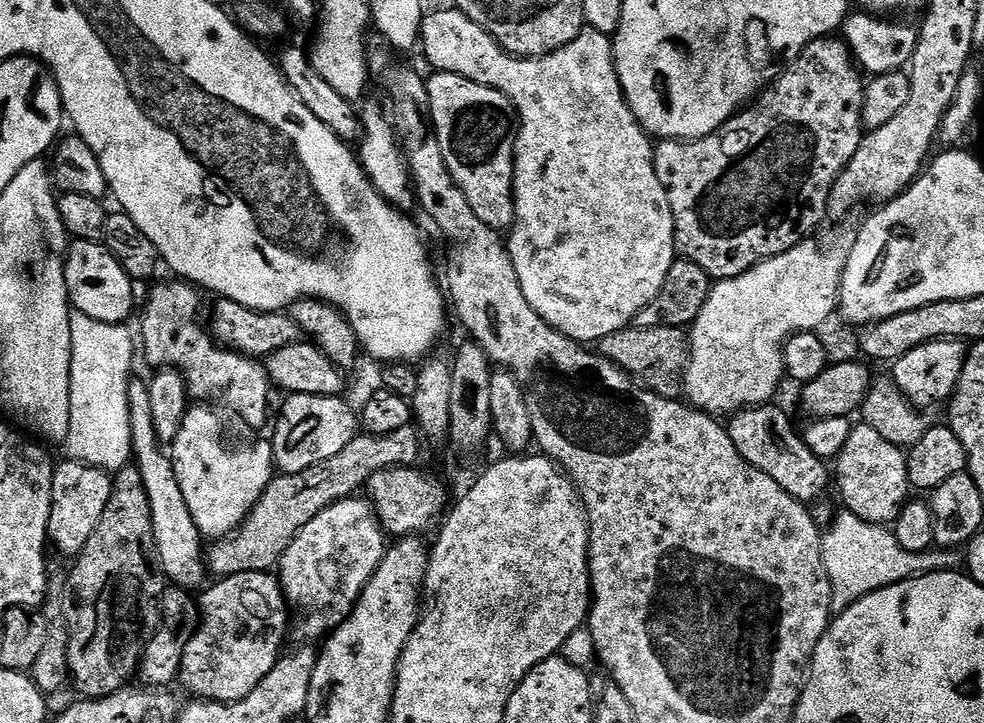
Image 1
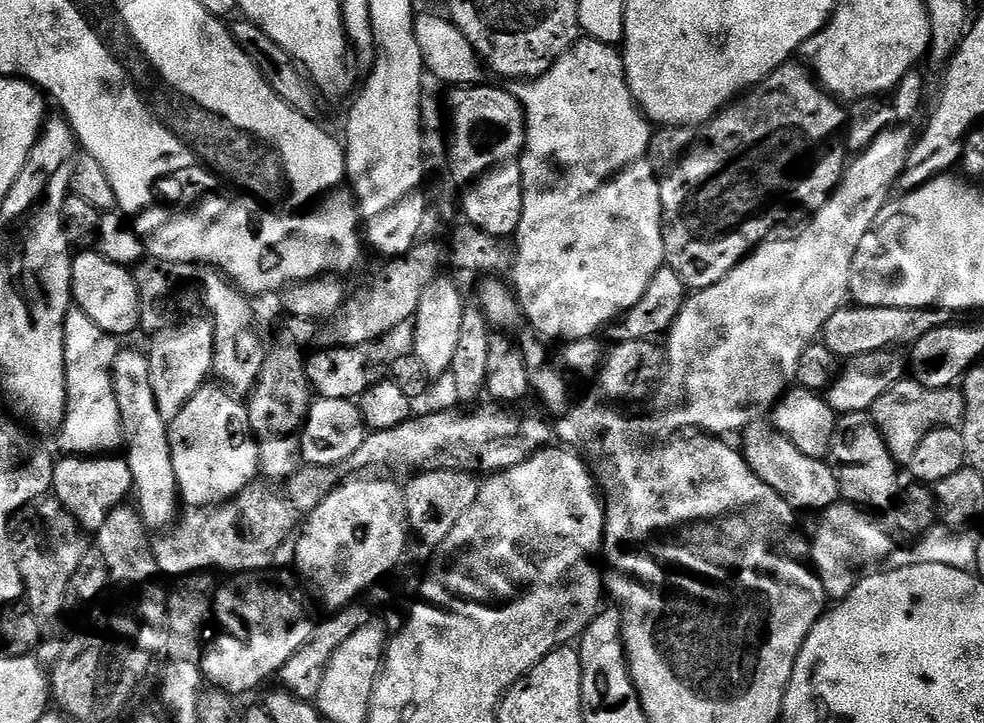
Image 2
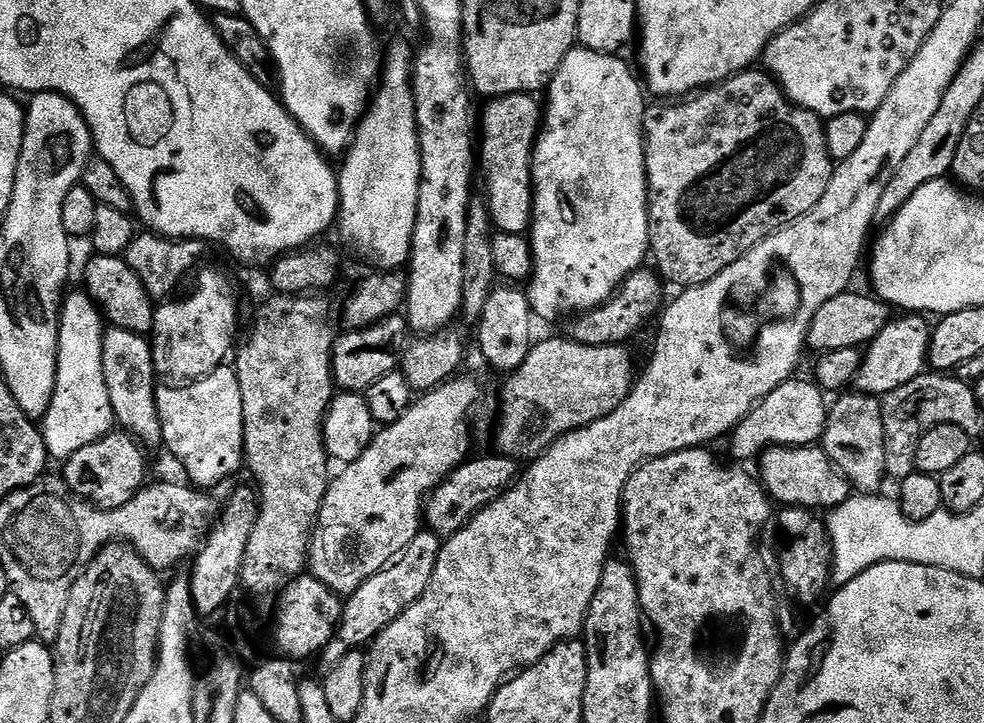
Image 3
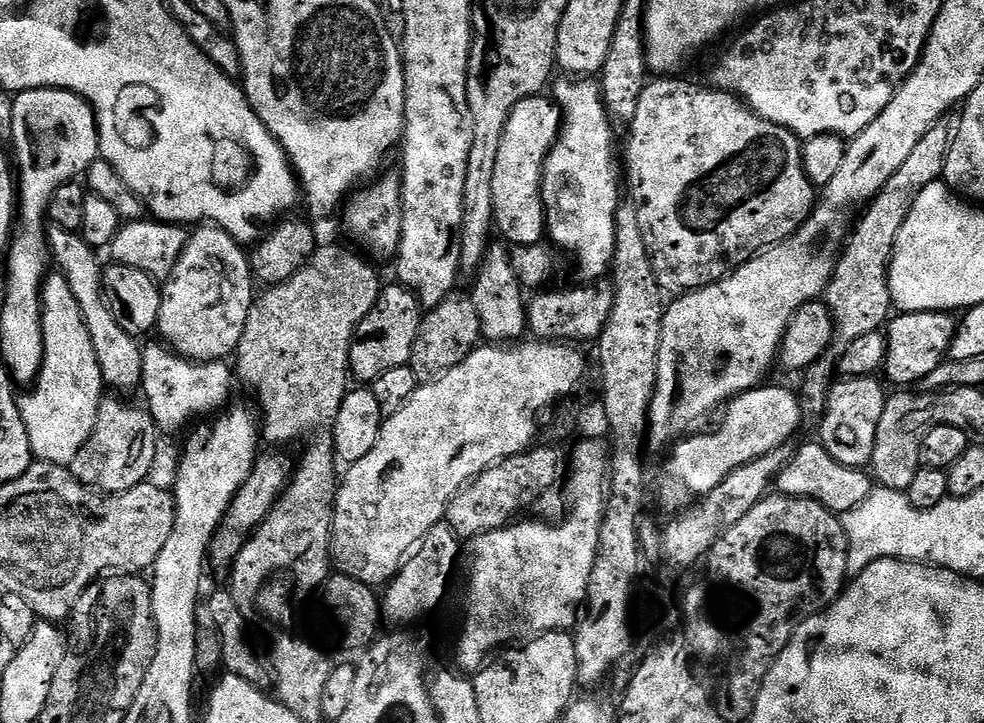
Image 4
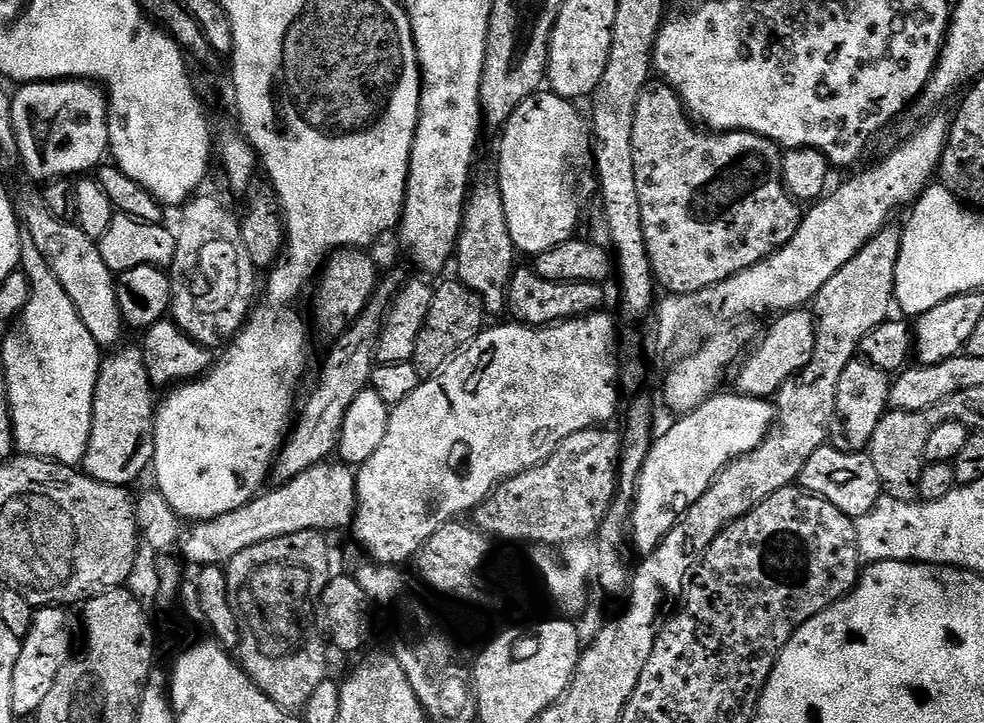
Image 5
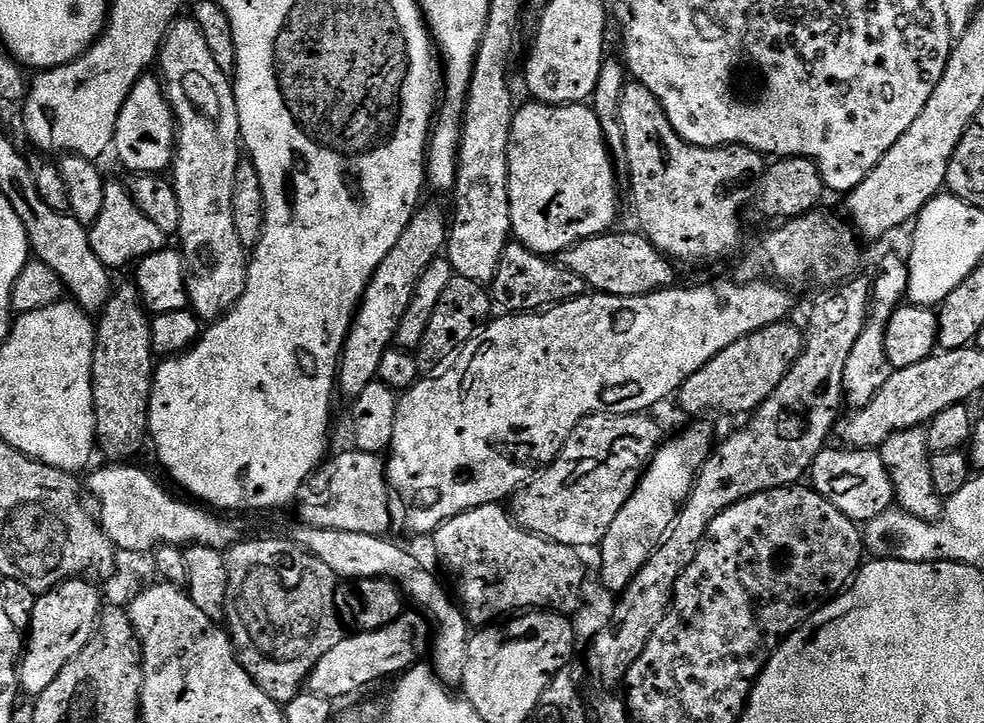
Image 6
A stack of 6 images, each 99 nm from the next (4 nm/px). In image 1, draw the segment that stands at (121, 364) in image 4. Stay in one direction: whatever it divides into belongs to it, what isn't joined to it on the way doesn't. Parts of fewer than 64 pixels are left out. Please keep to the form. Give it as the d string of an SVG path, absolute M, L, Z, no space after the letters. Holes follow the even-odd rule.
M147 379L129 380L128 401L130 402L130 434L134 467L142 474L146 498L150 498L152 529L160 567L173 585L179 585L185 590L193 590L192 588L196 587L199 589L205 583L204 576L206 577L206 544L186 506L186 498L182 498L182 486L178 486L171 455L162 447L158 434L154 434L154 417L150 410L150 390Z

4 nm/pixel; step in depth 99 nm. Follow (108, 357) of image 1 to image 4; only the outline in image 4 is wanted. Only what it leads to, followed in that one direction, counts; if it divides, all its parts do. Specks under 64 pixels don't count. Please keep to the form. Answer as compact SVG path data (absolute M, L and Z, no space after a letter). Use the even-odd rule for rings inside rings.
M62 274L49 275L45 283L42 330L44 365L34 387L28 390L33 392L25 396L23 393L18 403L22 422L26 422L26 434L30 434L33 457L46 464L68 466L94 430L106 385L78 298L74 298L74 290L70 290L70 282Z

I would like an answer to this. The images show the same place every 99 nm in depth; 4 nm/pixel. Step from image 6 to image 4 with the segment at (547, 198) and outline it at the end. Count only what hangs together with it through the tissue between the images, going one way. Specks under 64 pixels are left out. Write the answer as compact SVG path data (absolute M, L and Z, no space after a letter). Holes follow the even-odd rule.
M541 94L531 96L510 114L502 146L498 150L498 163L494 165L495 227L509 245L538 244L546 236L546 205L544 202L544 165L555 146L562 127L560 105L555 99Z

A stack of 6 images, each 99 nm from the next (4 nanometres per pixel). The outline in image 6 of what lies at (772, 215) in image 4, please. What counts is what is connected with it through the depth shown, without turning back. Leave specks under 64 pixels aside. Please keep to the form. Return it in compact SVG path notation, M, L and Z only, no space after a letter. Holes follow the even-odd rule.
M635 82L625 83L624 89L622 90L622 102L620 103L620 121L622 122L622 134L624 135L624 141L626 142L626 162L628 163L626 172L627 175L632 175L632 204L636 207L636 220L640 225L638 225L639 231L643 234L647 240L650 241L652 245L654 245L659 252L664 253L665 256L671 258L673 261L681 262L680 260L685 260L688 264L708 264L711 260L720 260L723 256L728 256L732 251L735 250L736 247L740 244L740 211L743 210L744 207L747 206L748 203L753 203L754 193L757 191L758 185L760 183L760 177L764 175L764 170L766 167L766 160L763 155L759 152L755 152L752 148L747 148L746 146L742 146L741 144L722 144L719 148L703 148L702 146L698 146L697 144L691 144L690 142L686 142L682 137L674 130L674 126L670 126L670 122L666 118L666 114L662 110L662 106L658 102L658 98L654 98L654 94L650 94L650 90L646 86L642 86L641 84Z

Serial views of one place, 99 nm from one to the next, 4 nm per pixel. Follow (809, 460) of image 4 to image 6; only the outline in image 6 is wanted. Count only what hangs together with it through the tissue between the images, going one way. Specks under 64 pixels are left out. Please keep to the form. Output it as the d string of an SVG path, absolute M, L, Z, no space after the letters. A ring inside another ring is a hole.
M826 446L814 458L810 469L811 487L830 506L838 506L846 518L857 522L867 522L878 518L878 514L893 507L894 497L890 474L876 450L845 450L843 447Z

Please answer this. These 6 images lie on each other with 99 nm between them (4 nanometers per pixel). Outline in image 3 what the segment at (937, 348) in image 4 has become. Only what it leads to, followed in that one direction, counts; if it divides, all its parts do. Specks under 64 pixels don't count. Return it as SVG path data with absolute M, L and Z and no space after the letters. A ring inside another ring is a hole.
M900 314L889 320L882 334L863 349L854 381L855 391L882 398L898 390L898 386L906 386L906 382L914 382L914 378L924 375L932 341L932 328L924 320L927 319L920 314Z

